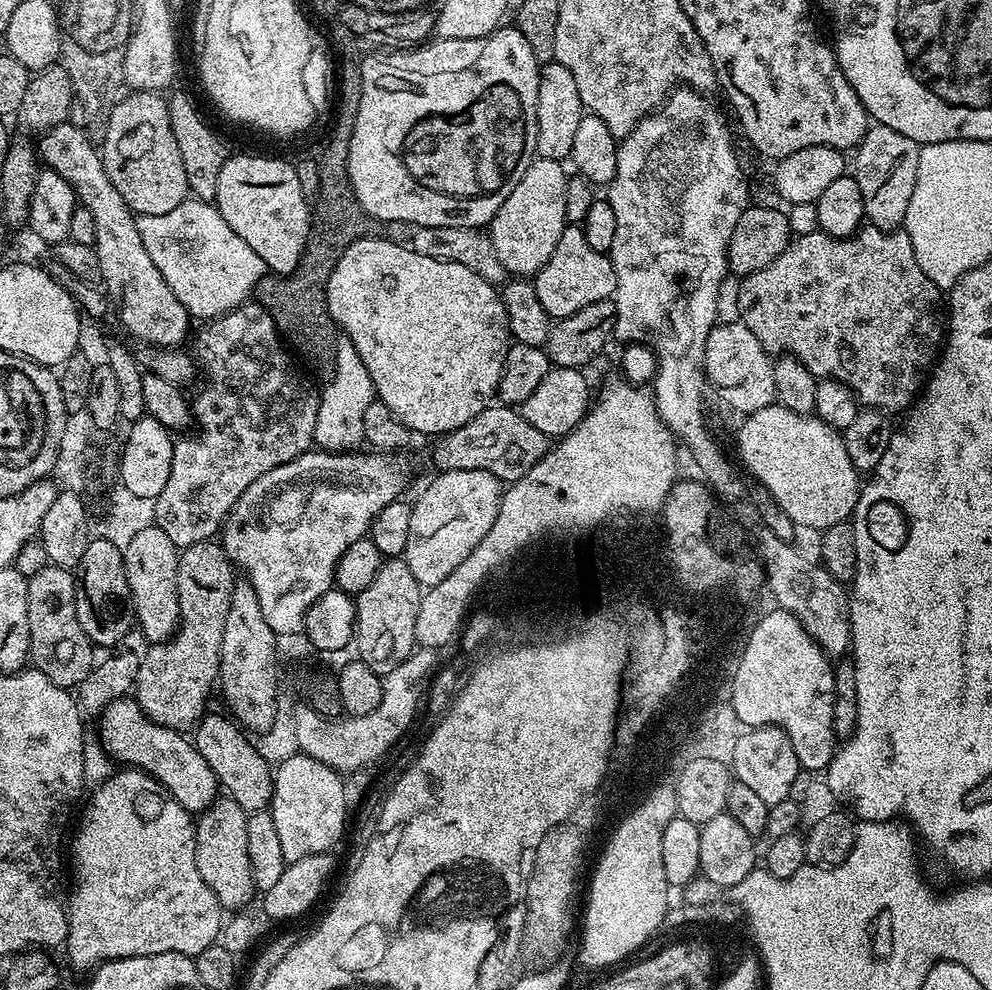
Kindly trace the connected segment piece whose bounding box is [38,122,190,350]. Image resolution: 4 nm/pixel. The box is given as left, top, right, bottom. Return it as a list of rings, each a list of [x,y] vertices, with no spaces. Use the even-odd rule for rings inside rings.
[[[65,122],[49,128],[39,137],[39,159],[47,167],[57,172],[66,182],[70,182],[76,191],[77,201],[90,210],[90,214],[94,218],[94,238],[96,239],[94,247],[101,267],[102,284],[115,311],[116,308],[120,311],[120,322],[125,330],[130,335],[137,336],[137,341],[155,344],[157,348],[179,349],[180,343],[188,336],[190,317],[186,306],[182,306],[182,302],[178,302],[178,298],[174,298],[174,290],[170,290],[170,286],[166,286],[166,278],[162,278],[158,266],[154,266],[150,254],[146,254],[146,246],[142,246],[142,238],[138,234],[137,217],[126,206],[122,194],[118,194],[118,190],[114,190],[114,182],[110,182],[110,178],[106,174],[97,145],[93,143],[79,123],[72,123]]]

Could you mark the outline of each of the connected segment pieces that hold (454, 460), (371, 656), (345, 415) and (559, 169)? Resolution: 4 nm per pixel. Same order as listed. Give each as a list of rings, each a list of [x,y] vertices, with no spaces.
[[[494,404],[484,408],[482,414],[476,415],[465,426],[445,433],[435,444],[437,445],[432,452],[432,458],[438,466],[437,469],[441,471],[450,469],[486,470],[487,473],[494,474],[501,482],[509,484],[524,477],[545,456],[550,447],[550,438],[526,422],[517,409],[507,405]]]
[[[403,558],[385,559],[380,565],[378,574],[374,574],[370,586],[355,593],[355,655],[381,678],[390,670],[402,666],[402,662],[406,662],[406,658],[412,655],[417,647],[416,627],[421,595],[422,586],[418,578],[414,578],[410,566],[406,566]]]
[[[351,346],[337,355],[336,373],[325,384],[328,385],[320,392],[318,422],[314,422],[314,441],[329,452],[355,449],[364,438],[362,414],[366,414],[366,406],[376,399],[376,391],[370,382],[370,374],[366,374],[366,366],[362,366],[362,358]]]
[[[533,160],[526,174],[522,174],[522,182],[510,190],[510,198],[498,206],[498,214],[494,214],[487,233],[505,273],[516,278],[532,278],[550,262],[550,254],[554,254],[554,246],[558,246],[558,238],[562,238],[562,230],[566,227],[566,186],[570,176],[564,173],[564,167],[558,160]]]

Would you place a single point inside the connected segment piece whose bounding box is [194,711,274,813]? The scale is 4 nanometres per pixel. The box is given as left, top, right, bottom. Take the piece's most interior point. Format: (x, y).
(239, 768)

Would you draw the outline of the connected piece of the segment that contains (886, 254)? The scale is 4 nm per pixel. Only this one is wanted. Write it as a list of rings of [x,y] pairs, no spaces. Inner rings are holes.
[[[862,226],[853,236],[848,236],[845,240],[827,236],[821,231],[796,236],[792,243],[786,246],[786,250],[782,250],[782,254],[774,258],[774,262],[770,262],[762,270],[743,277],[739,284],[740,289],[736,292],[736,308],[740,311],[739,323],[747,326],[750,334],[754,334],[758,342],[762,342],[762,346],[769,354],[793,356],[795,360],[802,362],[802,366],[806,366],[806,370],[810,370],[812,376],[837,380],[852,391],[853,396],[864,408],[879,408],[885,414],[900,411],[903,413],[921,395],[946,340],[941,289],[937,288],[934,282],[930,282],[930,278],[926,278],[926,273],[922,271],[922,266],[918,266],[918,258],[914,258],[914,246],[907,232],[903,230],[884,232],[880,228]]]

